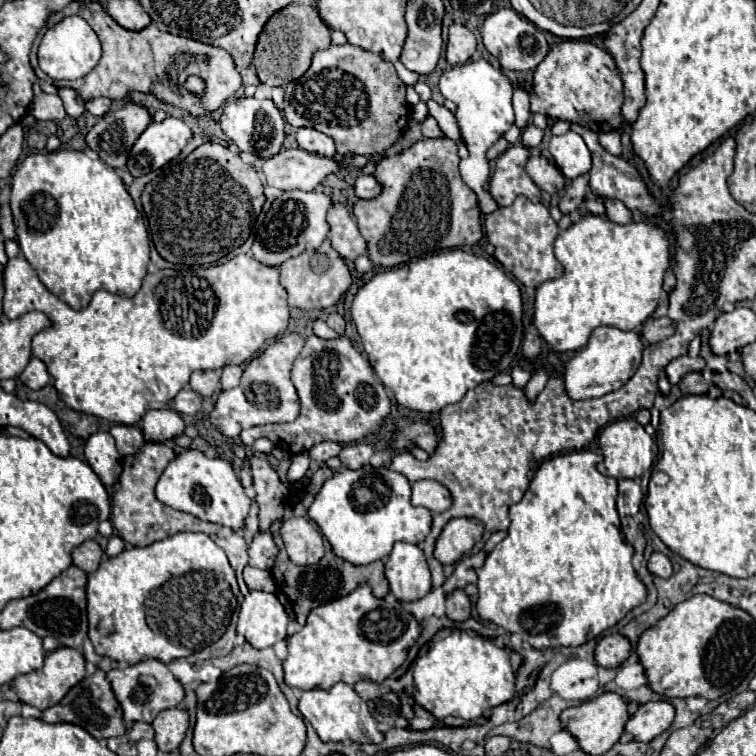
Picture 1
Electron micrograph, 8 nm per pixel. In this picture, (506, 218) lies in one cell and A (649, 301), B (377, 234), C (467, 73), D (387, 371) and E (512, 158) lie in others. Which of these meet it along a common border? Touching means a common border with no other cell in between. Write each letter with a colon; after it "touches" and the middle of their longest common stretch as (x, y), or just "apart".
A: touches (557, 261)
B: touches (482, 227)
C: touches (491, 212)
D: touches (497, 263)
E: touches (520, 195)

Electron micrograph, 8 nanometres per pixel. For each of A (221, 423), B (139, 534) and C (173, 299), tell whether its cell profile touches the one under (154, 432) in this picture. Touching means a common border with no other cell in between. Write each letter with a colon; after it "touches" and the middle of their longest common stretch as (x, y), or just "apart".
A: apart
B: touches (155, 441)
C: touches (152, 408)

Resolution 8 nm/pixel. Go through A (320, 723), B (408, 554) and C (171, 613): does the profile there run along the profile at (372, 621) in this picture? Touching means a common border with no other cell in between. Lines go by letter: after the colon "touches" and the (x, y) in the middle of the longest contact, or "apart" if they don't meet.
A: touches (330, 687)
B: touches (397, 599)
C: apart

